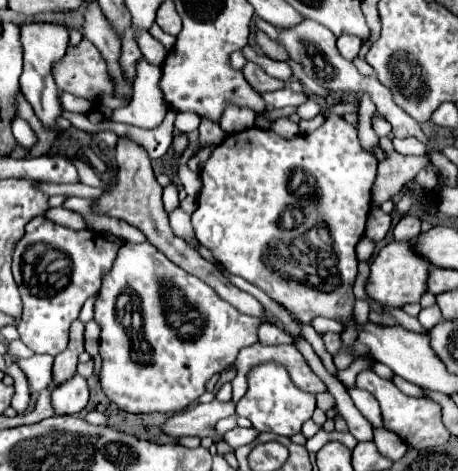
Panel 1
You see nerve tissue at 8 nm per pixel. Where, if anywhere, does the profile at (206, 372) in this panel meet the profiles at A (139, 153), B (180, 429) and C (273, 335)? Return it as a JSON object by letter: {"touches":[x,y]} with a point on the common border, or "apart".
{"A":{"touches":[204,282]},"B":{"touches":[182,409]},"C":{"touches":[257,331]}}

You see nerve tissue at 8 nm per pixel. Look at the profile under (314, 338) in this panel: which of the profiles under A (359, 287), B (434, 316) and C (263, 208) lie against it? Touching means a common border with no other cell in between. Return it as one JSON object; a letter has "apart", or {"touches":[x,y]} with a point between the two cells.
{"A":"apart","B":"apart","C":{"touches":[298,318]}}

